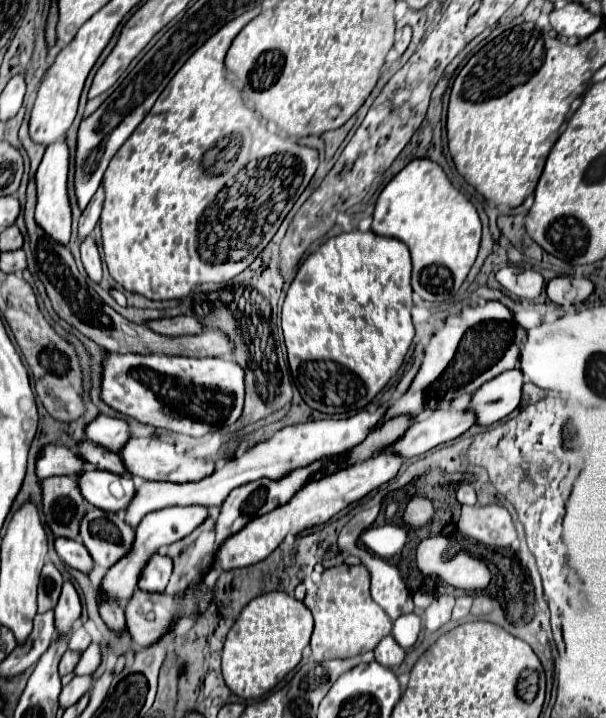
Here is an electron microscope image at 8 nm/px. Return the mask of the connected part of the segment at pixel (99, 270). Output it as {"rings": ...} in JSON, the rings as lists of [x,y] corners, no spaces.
{"rings":[[[87,236],[85,242],[81,244],[81,260],[83,260],[83,266],[89,274],[89,278],[99,282],[101,274],[103,274],[103,262],[101,262],[101,256],[99,256],[97,240],[93,236]]]}

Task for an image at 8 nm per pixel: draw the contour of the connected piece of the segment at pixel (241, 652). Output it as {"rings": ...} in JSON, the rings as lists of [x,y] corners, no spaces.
{"rings":[[[269,592],[253,598],[235,620],[223,646],[223,678],[239,698],[261,698],[301,662],[301,652],[309,644],[313,616],[309,608],[285,592]]]}

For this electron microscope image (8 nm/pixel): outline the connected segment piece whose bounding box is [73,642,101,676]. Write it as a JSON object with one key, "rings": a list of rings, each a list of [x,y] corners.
{"rings":[[[93,642],[93,644],[89,646],[89,650],[85,650],[85,654],[81,656],[81,660],[79,660],[79,664],[75,666],[73,674],[75,674],[75,676],[93,674],[95,668],[99,666],[99,662],[101,662],[101,650],[99,650],[99,644]]]}

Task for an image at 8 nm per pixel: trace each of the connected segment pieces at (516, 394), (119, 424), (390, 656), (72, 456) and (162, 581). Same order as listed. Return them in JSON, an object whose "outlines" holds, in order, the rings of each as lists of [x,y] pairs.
{"outlines":[[[[509,370],[489,382],[485,382],[471,398],[467,410],[475,414],[475,424],[479,426],[491,426],[505,416],[509,416],[517,406],[521,398],[521,384],[515,382],[521,380],[521,370]]],[[[99,416],[97,420],[93,420],[85,428],[85,434],[91,442],[115,454],[121,454],[121,450],[125,448],[125,442],[131,438],[129,424],[121,418],[111,418],[111,416]]],[[[389,634],[385,636],[377,648],[375,648],[375,660],[389,666],[389,668],[397,668],[405,658],[405,650],[397,644],[397,640]]],[[[45,446],[39,460],[37,460],[37,476],[79,476],[85,472],[87,462],[81,458],[79,452],[73,452],[65,446]]],[[[155,554],[139,578],[139,588],[145,592],[165,592],[171,578],[171,560],[167,556]]]]}

